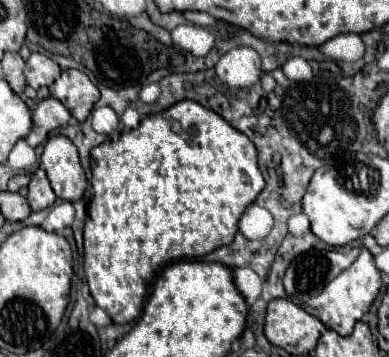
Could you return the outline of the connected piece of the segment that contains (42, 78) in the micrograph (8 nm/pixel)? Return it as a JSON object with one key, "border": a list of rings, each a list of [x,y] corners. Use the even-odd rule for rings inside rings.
{"border":[[[33,52],[27,60],[25,66],[25,78],[31,88],[41,88],[41,86],[51,86],[55,78],[61,74],[61,68],[57,62],[53,62],[49,56],[41,52]]]}

